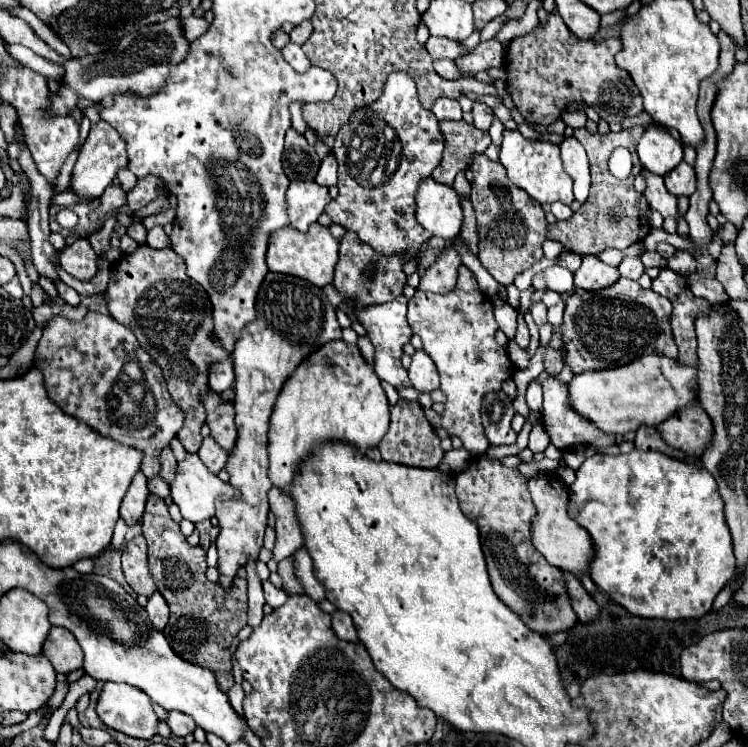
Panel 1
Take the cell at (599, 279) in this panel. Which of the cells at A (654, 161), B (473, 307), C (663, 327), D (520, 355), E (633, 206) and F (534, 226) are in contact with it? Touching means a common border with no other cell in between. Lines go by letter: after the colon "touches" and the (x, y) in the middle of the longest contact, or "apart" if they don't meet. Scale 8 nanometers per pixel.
A: apart
B: apart
C: touches (599, 289)
D: apart
E: touches (590, 254)
F: apart

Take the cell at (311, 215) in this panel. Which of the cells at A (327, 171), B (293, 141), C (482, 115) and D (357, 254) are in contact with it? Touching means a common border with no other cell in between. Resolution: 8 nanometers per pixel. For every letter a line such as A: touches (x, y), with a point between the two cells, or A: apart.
A: touches (320, 184)
B: touches (302, 180)
C: apart
D: apart

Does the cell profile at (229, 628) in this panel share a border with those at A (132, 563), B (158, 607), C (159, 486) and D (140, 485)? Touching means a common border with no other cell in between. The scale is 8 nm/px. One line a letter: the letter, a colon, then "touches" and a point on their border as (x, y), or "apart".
A: touches (147, 561)
B: touches (167, 606)
C: touches (157, 494)
D: touches (144, 506)

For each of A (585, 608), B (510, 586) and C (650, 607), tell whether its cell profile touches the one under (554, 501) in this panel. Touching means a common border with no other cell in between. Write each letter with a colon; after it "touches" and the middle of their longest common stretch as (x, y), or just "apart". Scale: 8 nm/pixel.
A: touches (573, 574)
B: touches (531, 531)
C: touches (583, 528)

